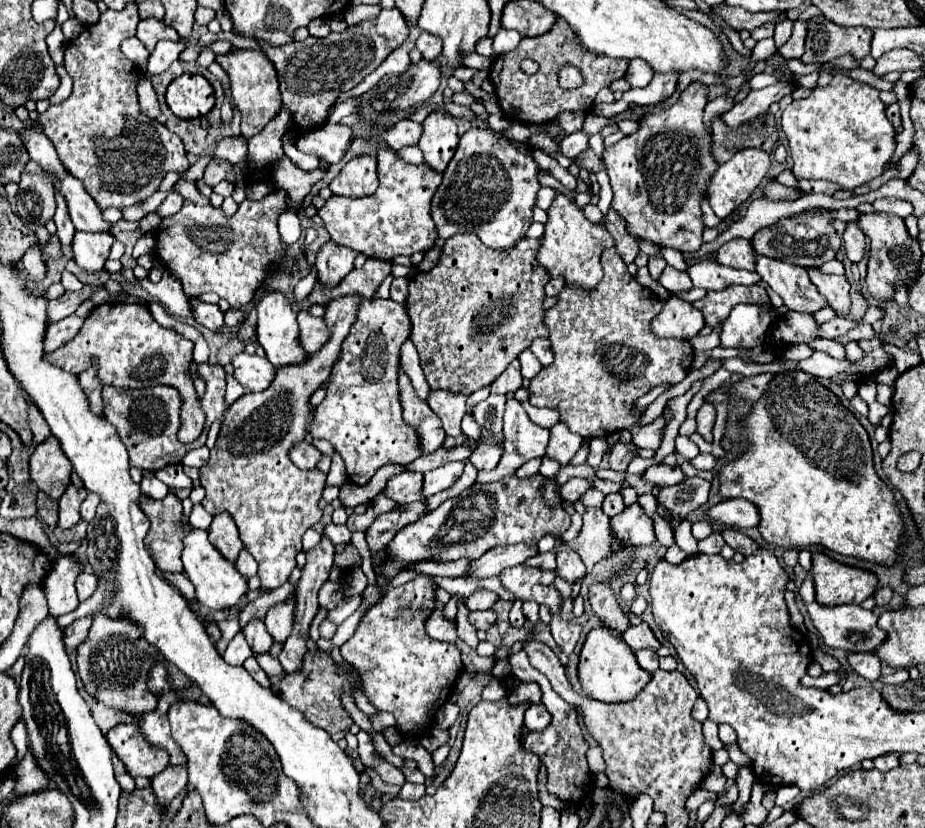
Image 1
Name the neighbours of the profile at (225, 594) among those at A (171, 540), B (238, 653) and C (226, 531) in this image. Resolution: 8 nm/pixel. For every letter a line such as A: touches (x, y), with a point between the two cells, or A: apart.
A: touches (182, 550)
B: apart
C: touches (217, 548)

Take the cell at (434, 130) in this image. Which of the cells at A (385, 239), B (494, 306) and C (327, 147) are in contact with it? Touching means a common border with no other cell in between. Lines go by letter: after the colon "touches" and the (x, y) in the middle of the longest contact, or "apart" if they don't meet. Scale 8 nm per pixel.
A: touches (432, 168)
B: apart
C: apart

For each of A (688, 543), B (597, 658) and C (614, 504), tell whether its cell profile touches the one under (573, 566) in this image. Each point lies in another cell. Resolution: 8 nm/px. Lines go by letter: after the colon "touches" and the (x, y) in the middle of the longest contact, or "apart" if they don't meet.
A: apart
B: apart
C: apart

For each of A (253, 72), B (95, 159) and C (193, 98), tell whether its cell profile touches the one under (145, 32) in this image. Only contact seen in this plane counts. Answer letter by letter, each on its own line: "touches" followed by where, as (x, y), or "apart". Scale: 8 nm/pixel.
A: apart
B: touches (136, 27)
C: apart

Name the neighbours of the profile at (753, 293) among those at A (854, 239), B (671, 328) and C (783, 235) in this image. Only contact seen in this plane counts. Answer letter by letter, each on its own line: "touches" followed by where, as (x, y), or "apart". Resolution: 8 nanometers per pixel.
A: apart
B: touches (701, 312)
C: apart

